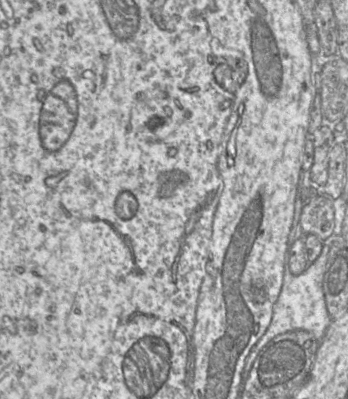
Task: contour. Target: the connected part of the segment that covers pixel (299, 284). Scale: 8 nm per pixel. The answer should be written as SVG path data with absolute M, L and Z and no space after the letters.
M324 242L324 247L318 258L314 262L310 263L307 269L299 275L292 274L286 265L282 288L273 306L270 325L263 336L252 347L245 360L243 382L248 376L261 349L277 335L293 330L304 330L313 334L318 342L323 338L326 329L331 322L323 291L323 278L327 265L328 253L329 242Z

